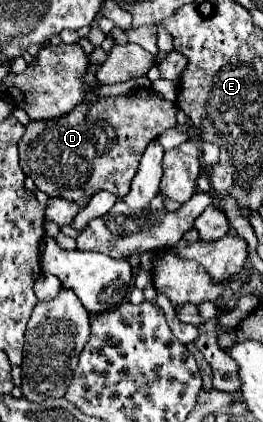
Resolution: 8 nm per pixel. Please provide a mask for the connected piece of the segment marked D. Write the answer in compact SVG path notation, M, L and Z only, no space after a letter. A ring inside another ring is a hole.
M150 88L118 98L100 98L94 104L82 102L58 120L40 120L26 126L20 138L20 166L34 180L36 188L48 196L62 196L86 208L90 198L100 190L126 196L146 144L174 126L176 104Z

